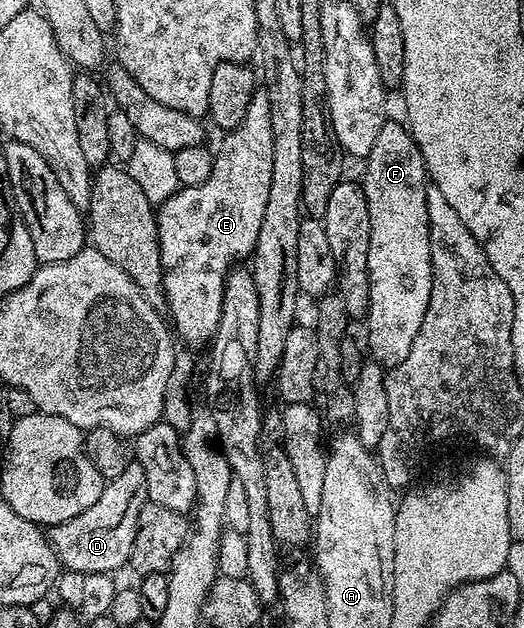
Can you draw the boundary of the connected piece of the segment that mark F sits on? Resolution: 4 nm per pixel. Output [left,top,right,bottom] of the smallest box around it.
[360,118,432,370]

